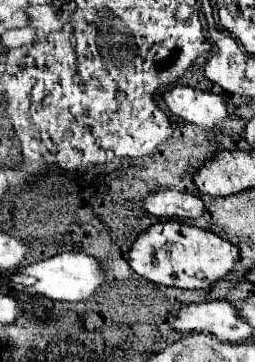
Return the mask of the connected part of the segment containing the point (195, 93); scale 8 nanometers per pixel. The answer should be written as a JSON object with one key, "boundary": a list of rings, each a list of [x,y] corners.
{"boundary":[[[176,86],[166,90],[162,98],[172,114],[204,130],[214,130],[214,126],[228,118],[224,100],[210,92],[202,92],[190,86]]]}

